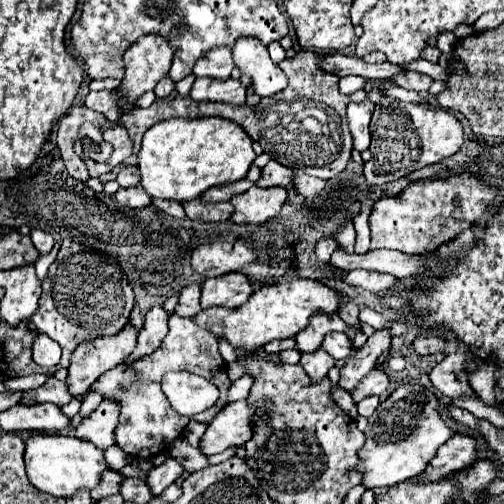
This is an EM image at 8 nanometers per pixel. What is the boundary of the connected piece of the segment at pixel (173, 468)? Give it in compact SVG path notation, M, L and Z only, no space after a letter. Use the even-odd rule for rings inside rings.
M168 457L162 465L152 467L146 475L146 485L152 487L152 495L160 495L168 485L174 483L174 479L178 479L184 473L184 469L178 465L176 459Z

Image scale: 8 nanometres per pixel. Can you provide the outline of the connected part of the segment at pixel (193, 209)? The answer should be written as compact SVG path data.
M200 199L182 203L182 207L190 219L198 221L228 221L234 211L230 203L202 203Z

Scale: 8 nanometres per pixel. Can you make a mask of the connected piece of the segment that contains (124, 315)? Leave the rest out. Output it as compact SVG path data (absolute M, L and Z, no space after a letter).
M72 239L62 241L56 261L50 265L48 275L42 281L40 305L30 317L30 321L36 323L36 333L52 337L62 347L60 369L68 367L76 345L96 337L116 335L128 323L134 293L124 271L116 267L120 267L120 263L104 251L96 251Z

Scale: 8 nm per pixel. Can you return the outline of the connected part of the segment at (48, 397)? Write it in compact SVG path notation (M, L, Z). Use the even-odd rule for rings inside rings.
M56 379L56 383L54 383L54 381L48 381L48 385L42 385L42 387L36 389L36 391L26 391L22 403L32 405L32 403L46 403L46 401L50 401L50 403L62 407L62 405L66 405L70 399L72 399L72 397L70 397L70 393L68 393L64 381L58 381L58 379ZM36 393L42 393L42 397L34 397Z

